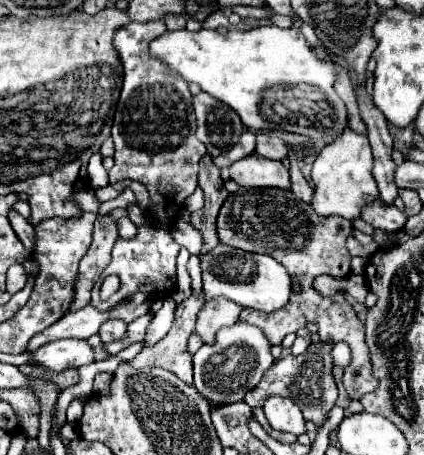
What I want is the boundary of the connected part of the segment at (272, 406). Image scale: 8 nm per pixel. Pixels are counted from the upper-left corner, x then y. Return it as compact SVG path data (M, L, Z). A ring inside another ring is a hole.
M269 397L263 411L265 411L271 427L277 429L277 431L287 431L287 433L293 433L293 435L301 435L301 433L307 431L303 413L291 399Z

